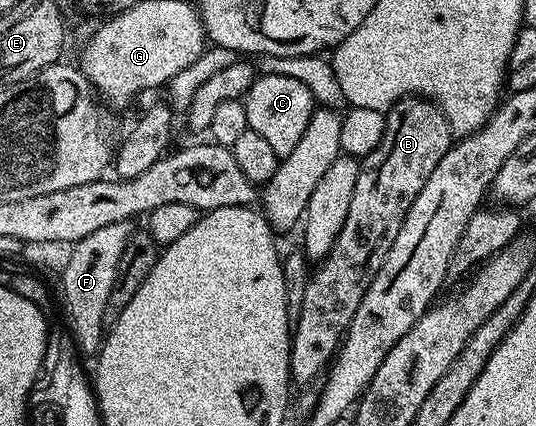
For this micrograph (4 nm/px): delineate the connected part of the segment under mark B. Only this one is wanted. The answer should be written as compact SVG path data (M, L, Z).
M402 97L390 109L385 110L386 126L383 138L374 150L360 161L360 175L356 179L356 191L352 191L352 203L348 203L348 219L340 227L330 255L323 257L314 277L306 281L306 290L302 293L302 306L296 309L296 324L290 339L290 375L295 386L306 385L313 377L318 378L334 360L346 329L352 323L352 315L356 315L356 307L360 307L360 299L364 299L364 291L372 283L378 269L384 263L396 235L400 235L400 227L416 199L428 183L428 175L436 171L436 163L444 159L451 147L452 134L450 124L444 114L433 101L425 97Z

